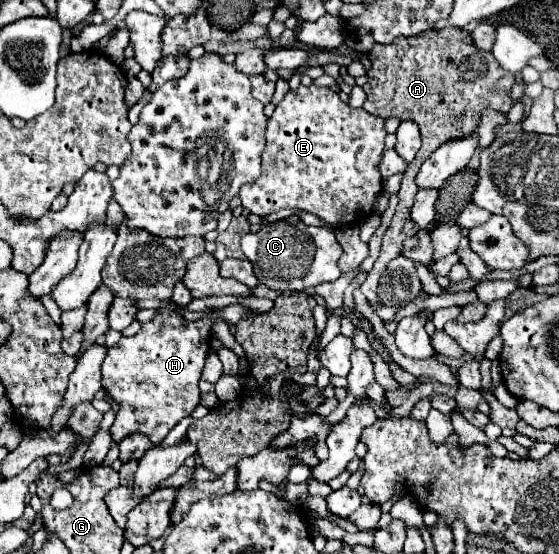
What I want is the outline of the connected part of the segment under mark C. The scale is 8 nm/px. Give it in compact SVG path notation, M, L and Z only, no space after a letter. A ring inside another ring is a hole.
M278 220L270 226L262 226L258 232L244 234L242 252L252 262L256 278L278 292L302 292L322 282L334 282L340 276L338 258L342 248L330 226L306 226L302 222L288 224Z

